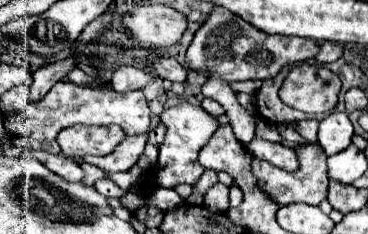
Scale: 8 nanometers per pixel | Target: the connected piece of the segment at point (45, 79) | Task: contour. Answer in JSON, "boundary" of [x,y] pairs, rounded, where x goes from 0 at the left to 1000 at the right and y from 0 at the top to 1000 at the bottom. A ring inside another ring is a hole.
{"boundary":[[[185,244],[174,261],[152,261],[141,278],[114,278],[92,303],[92,355],[82,363],[82,440],[103,440],[147,355],[168,346],[185,303],[201,295],[207,244]]]}

